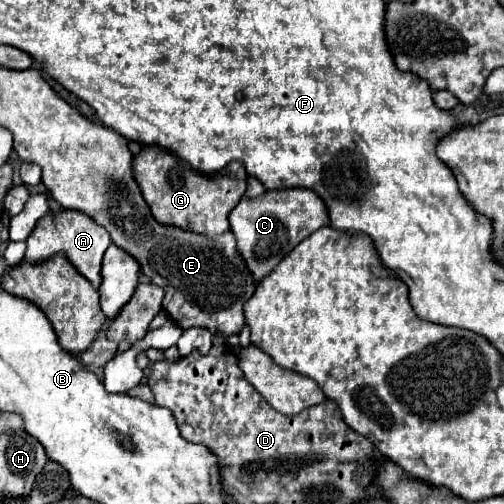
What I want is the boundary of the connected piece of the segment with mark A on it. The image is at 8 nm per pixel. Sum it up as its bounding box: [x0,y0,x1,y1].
[25,209,111,289]

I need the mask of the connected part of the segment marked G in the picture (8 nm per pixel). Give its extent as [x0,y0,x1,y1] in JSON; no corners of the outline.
[133,147,247,239]

